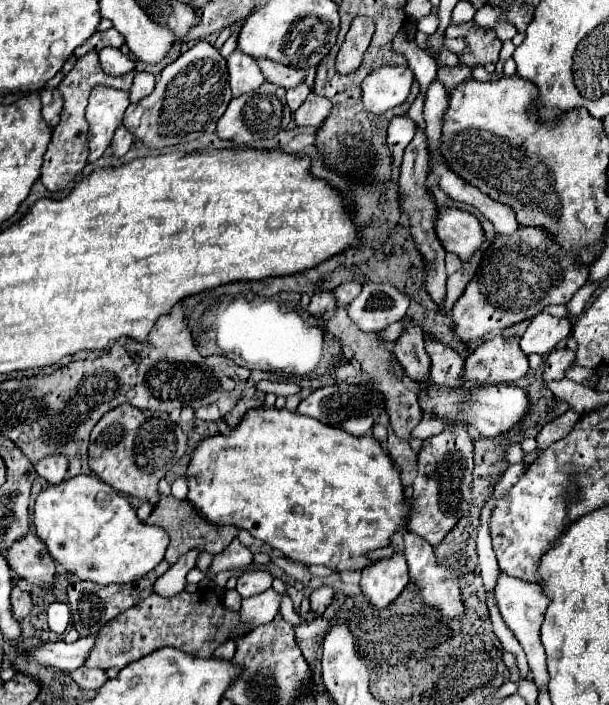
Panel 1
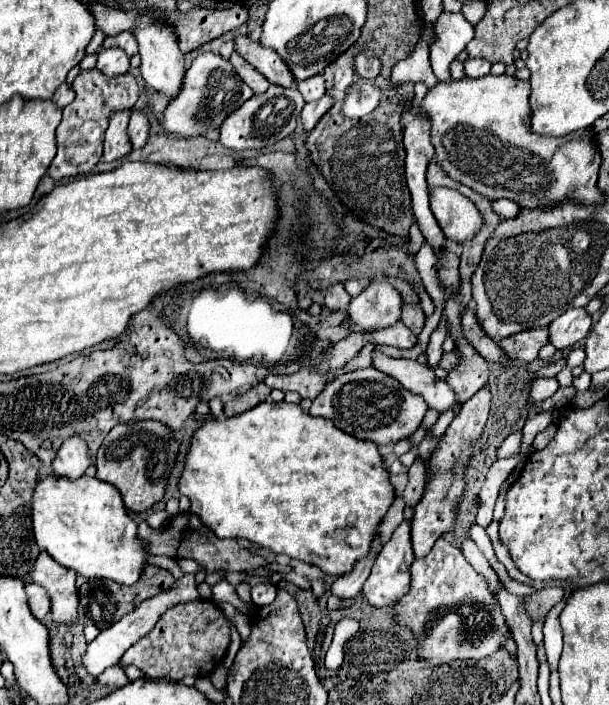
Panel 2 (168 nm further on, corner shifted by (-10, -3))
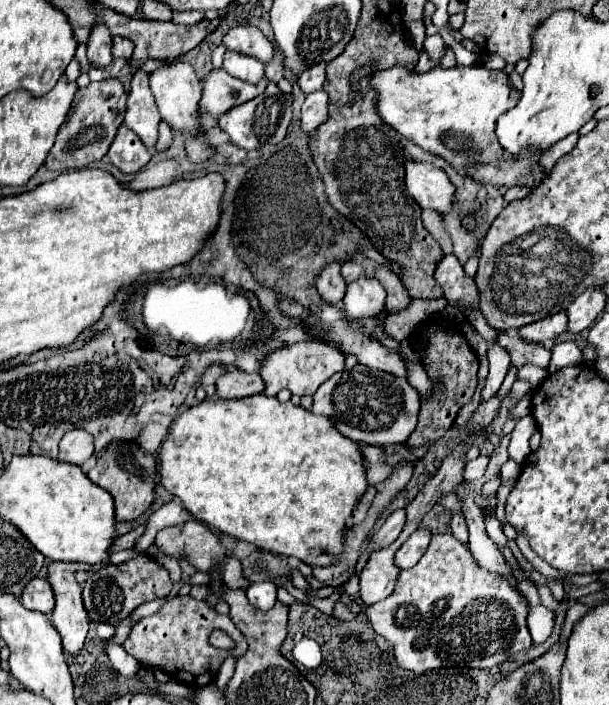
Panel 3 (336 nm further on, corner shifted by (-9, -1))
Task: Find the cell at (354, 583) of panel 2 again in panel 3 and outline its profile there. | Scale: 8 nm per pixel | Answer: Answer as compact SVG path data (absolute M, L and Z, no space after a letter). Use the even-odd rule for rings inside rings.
M396 509L394 513L390 513L388 519L384 521L384 525L376 533L372 533L372 537L368 539L368 551L372 553L372 551L384 549L390 543L394 543L394 539L400 535L400 531L404 527L404 519L406 519L404 509Z

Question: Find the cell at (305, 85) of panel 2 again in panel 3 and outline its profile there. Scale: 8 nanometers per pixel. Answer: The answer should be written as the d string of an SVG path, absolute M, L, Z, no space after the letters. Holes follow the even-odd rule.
M318 65L318 67L310 67L306 69L300 77L298 77L298 87L302 89L302 93L310 95L314 91L320 91L322 85L324 85L324 65Z

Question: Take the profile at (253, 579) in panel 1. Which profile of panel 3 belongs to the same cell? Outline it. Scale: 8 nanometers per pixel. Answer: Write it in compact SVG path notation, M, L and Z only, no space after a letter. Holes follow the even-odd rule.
M264 581L264 583L252 583L248 589L246 589L246 595L248 595L248 601L258 607L260 611L268 611L274 603L276 603L276 585L270 583L270 581Z

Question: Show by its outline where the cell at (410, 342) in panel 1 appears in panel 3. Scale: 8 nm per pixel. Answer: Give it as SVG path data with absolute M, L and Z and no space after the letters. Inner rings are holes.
M378 265L378 267L376 267L376 277L378 277L378 281L380 281L380 283L386 287L386 291L388 291L386 313L388 313L388 315L396 315L396 313L404 311L404 309L410 305L412 299L410 299L406 287L402 285L400 277L394 275L394 273L392 273L388 267L384 267L384 265Z

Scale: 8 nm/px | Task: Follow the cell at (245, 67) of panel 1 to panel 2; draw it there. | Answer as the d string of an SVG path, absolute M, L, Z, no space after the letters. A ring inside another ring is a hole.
M233 53L231 57L229 57L229 61L231 61L231 65L233 65L233 69L237 71L237 75L255 91L255 93L263 93L263 91L267 91L267 87L269 87L269 81L255 69L255 67L251 67L239 53Z

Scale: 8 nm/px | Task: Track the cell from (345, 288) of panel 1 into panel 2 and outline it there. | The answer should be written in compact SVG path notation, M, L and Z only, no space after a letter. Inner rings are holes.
M349 279L349 281L345 281L343 285L345 285L345 291L347 291L351 297L355 297L357 293L361 293L361 291L369 285L369 279Z

